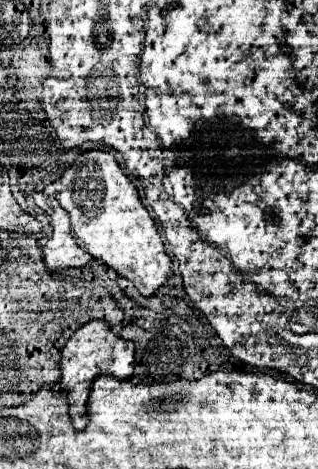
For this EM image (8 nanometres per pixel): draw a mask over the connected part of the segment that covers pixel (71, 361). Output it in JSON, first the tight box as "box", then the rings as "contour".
{"box":[60,321,134,431],"contour":[[[90,321],[82,329],[78,329],[72,335],[72,339],[68,339],[68,343],[64,345],[60,357],[60,371],[60,389],[68,395],[72,425],[76,431],[82,431],[88,425],[86,403],[94,379],[100,375],[114,375],[120,381],[130,379],[134,371],[134,343],[114,335],[104,321]]]}

